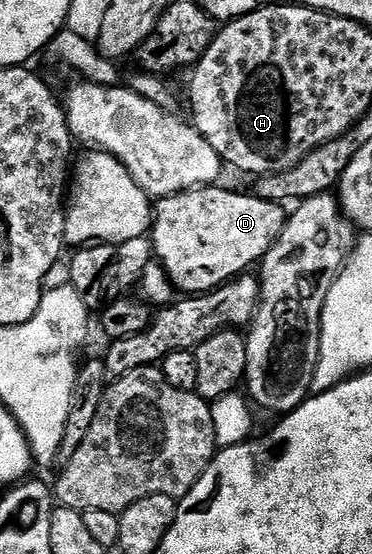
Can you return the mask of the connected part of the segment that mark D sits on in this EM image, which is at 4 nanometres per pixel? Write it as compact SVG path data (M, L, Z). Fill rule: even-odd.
M202 187L189 189L186 193L176 193L160 198L155 205L155 216L151 226L153 249L156 260L167 271L174 290L185 295L212 293L222 285L242 276L258 264L277 242L287 220L287 213L278 202L265 201L256 195L232 193L222 187Z

